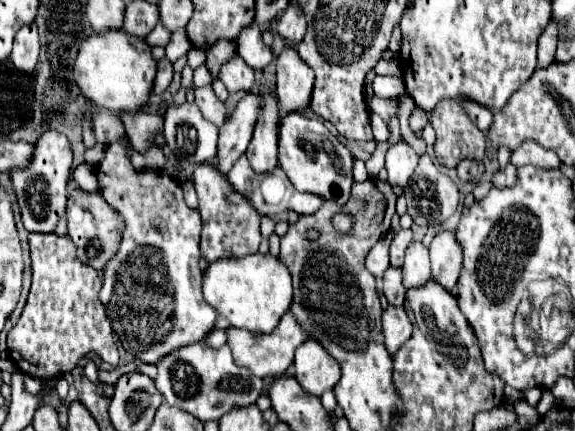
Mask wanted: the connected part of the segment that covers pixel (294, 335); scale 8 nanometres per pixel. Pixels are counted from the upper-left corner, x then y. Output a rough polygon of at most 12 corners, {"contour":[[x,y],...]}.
{"contour":[[291,312],[269,334],[227,328],[237,366],[281,376],[307,340]]}

